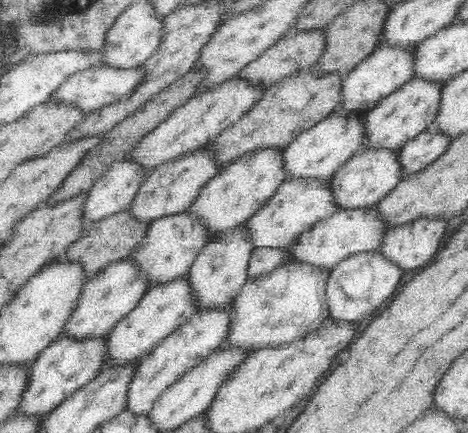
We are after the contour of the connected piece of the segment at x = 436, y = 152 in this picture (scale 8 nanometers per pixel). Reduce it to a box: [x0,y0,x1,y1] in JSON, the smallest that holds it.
[397,129,452,175]

